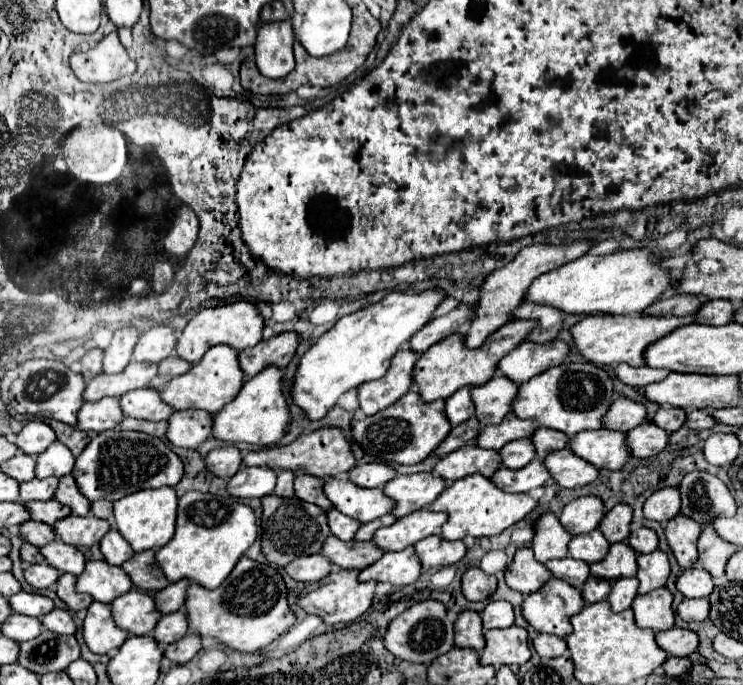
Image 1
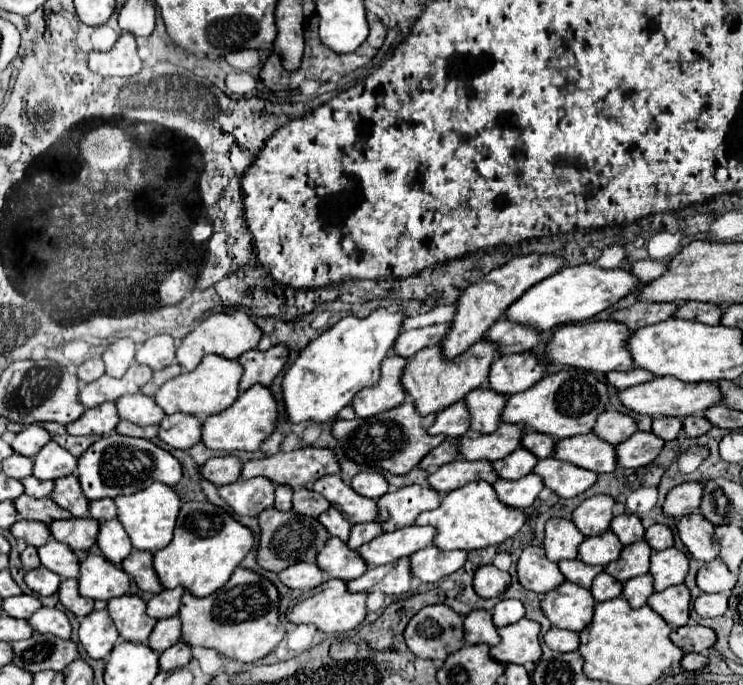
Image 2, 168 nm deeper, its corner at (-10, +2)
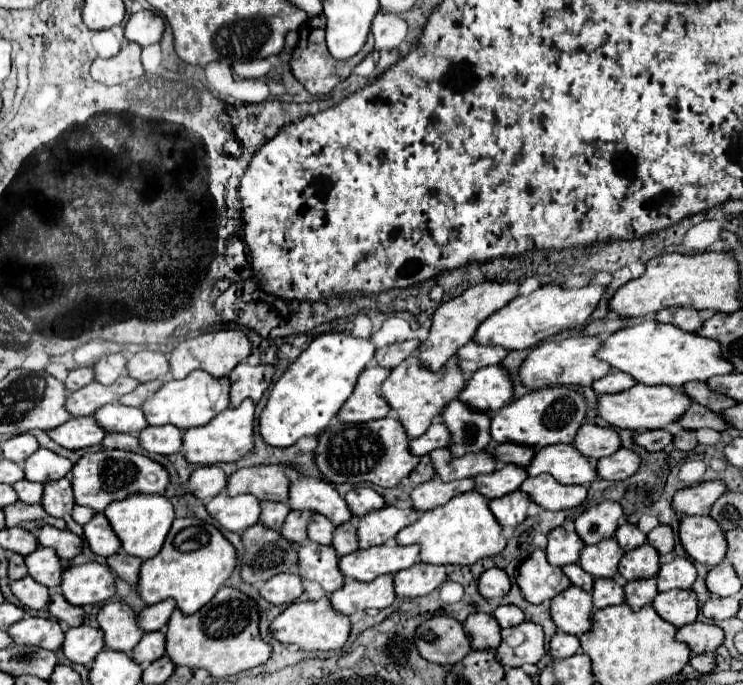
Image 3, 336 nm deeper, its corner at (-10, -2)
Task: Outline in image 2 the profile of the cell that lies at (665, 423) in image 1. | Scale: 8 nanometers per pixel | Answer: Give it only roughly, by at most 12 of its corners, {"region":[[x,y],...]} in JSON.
{"region":[[655,417],[651,431],[665,441],[675,439],[683,421],[679,417]]}

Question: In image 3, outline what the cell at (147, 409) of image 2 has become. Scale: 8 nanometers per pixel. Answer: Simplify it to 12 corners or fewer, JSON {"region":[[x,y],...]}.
{"region":[[119,403],[93,419],[107,433],[139,433],[147,421],[139,407]]}

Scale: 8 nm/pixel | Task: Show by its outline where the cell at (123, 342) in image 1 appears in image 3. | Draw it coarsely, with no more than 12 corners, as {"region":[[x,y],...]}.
{"region":[[121,353],[105,355],[95,365],[95,381],[111,385],[125,373]]}

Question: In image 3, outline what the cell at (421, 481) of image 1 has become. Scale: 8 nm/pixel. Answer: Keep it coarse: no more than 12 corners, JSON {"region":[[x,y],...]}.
{"region":[[383,507],[359,519],[359,549],[385,545],[413,521],[415,509]]}

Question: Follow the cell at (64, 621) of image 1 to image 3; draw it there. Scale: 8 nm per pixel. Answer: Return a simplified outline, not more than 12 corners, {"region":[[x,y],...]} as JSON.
{"region":[[23,617],[7,629],[13,645],[55,651],[63,631],[55,619]]}

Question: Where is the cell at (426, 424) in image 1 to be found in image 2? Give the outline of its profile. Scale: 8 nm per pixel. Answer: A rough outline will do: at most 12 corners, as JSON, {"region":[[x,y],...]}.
{"region":[[411,401],[367,419],[337,419],[353,461],[401,475],[445,435],[427,433]]}

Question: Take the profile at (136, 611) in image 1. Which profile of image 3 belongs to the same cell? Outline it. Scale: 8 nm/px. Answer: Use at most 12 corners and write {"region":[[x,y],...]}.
{"region":[[125,603],[97,613],[105,647],[131,653],[143,637]]}

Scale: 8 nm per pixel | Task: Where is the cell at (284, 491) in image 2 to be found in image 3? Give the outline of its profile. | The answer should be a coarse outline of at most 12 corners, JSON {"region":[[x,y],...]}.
{"region":[[261,503],[259,523],[279,531],[287,503]]}

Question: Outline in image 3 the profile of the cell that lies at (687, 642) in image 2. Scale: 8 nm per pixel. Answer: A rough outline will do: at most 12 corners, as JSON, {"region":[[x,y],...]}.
{"region":[[711,623],[679,627],[677,641],[697,653],[715,653],[725,633]]}

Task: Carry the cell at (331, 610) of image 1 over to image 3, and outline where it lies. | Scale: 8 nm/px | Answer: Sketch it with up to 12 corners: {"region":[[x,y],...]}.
{"region":[[327,599],[295,601],[269,625],[301,651],[341,649],[349,617]]}

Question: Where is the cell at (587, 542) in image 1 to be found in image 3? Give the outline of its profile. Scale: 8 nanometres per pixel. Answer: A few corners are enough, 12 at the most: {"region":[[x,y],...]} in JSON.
{"region":[[615,539],[585,545],[579,565],[595,579],[615,577],[623,549]]}

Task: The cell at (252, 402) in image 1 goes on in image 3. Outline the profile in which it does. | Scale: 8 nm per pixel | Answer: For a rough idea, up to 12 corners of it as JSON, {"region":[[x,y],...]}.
{"region":[[253,401],[183,433],[193,465],[239,461],[253,449]]}

